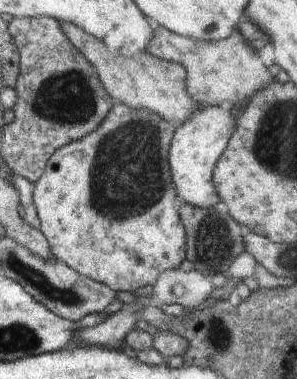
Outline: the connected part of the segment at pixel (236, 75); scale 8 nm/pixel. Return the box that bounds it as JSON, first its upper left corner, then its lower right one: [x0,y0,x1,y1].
[145,25,274,108]

